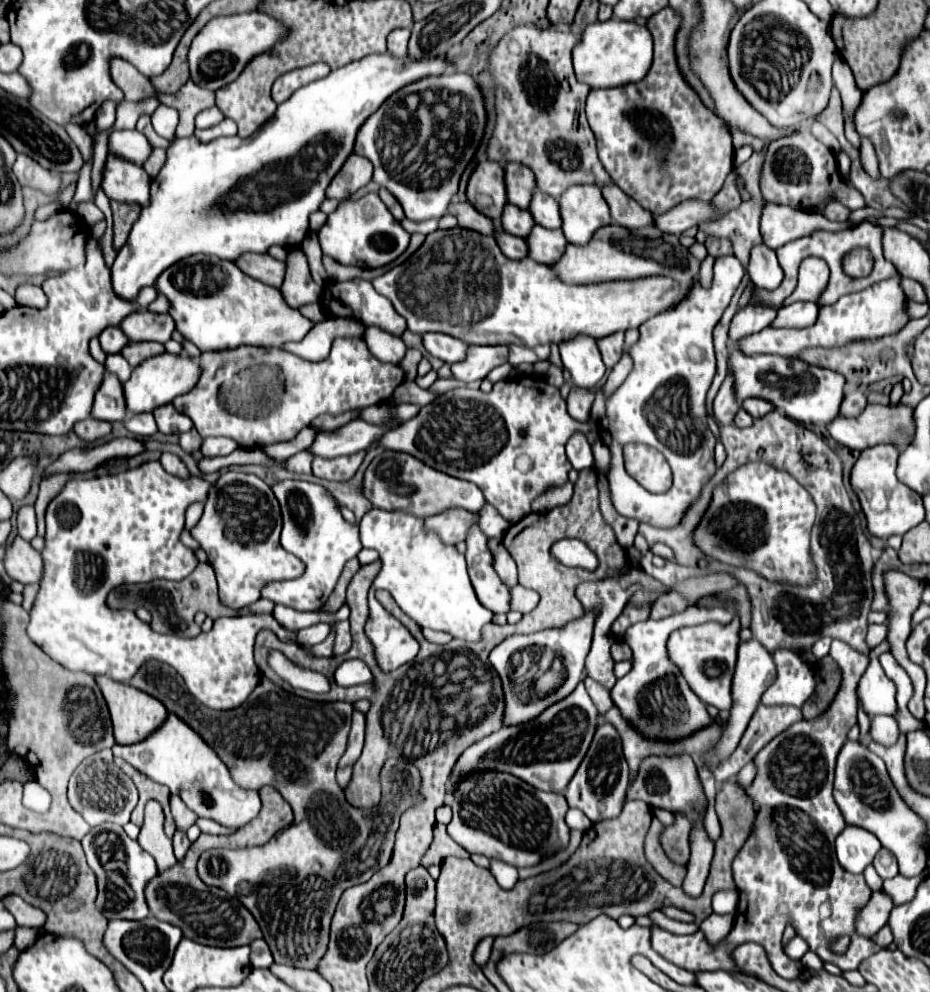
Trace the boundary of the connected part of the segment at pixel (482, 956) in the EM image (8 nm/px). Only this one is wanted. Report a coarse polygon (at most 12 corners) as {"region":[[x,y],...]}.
{"region":[[486,936],[474,948],[474,962],[484,964],[492,950],[492,936]]}

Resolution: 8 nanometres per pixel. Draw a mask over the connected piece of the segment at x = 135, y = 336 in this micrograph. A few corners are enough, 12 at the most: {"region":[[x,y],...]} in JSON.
{"region":[[136,310],[120,322],[132,340],[166,342],[172,338],[170,314]]}

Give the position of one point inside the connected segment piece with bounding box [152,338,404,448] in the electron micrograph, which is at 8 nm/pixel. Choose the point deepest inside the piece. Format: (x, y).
(250, 386)

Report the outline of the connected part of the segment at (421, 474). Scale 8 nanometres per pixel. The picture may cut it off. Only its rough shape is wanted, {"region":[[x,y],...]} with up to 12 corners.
{"region":[[384,450],[364,474],[374,508],[478,512],[476,484]]}

